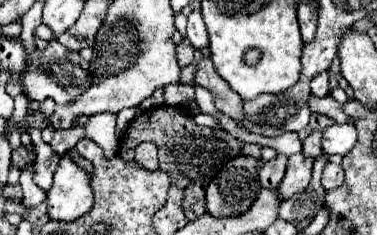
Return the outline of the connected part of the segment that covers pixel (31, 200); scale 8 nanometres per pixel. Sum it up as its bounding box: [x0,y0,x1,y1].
[19,168,47,208]

